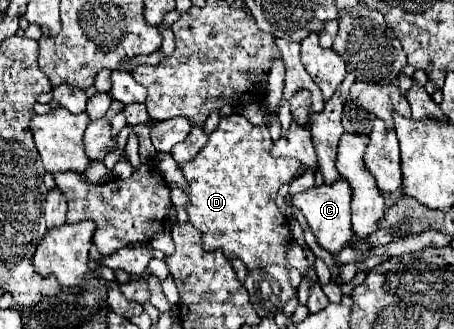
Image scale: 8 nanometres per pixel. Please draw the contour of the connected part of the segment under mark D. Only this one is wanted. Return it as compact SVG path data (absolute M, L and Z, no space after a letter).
M242 114L224 116L218 128L210 134L208 144L194 156L194 160L188 160L182 164L182 172L190 184L190 192L188 192L190 206L186 208L186 212L190 216L190 224L200 232L202 246L206 250L222 248L228 260L240 258L248 270L264 268L270 264L286 266L292 288L298 288L302 276L286 260L286 246L292 242L292 232L290 232L286 216L278 210L274 200L280 186L290 182L298 174L302 164L290 158L272 158L270 150L272 150L272 138L266 126L254 126Z

